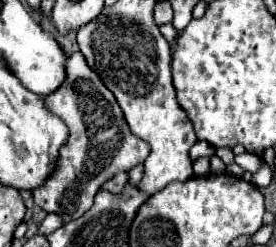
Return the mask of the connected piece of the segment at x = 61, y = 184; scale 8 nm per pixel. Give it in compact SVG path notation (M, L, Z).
M79 51L67 59L67 83L57 93L45 97L45 103L49 111L61 117L69 127L69 139L61 149L53 177L47 179L45 187L39 187L37 193L33 193L33 201L43 211L55 213L63 219L63 223L69 223L79 219L79 215L93 205L93 197L105 181L113 179L119 171L129 171L131 167L143 163L149 155L149 145L129 131L113 93L105 89Z

